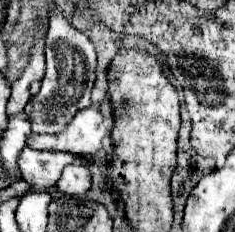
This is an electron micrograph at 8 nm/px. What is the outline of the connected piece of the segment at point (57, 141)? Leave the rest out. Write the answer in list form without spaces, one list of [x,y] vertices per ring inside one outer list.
[[[91,105],[85,111],[77,111],[61,135],[31,135],[27,145],[41,151],[63,151],[75,157],[87,157],[101,149],[103,139],[103,115],[95,105]]]

